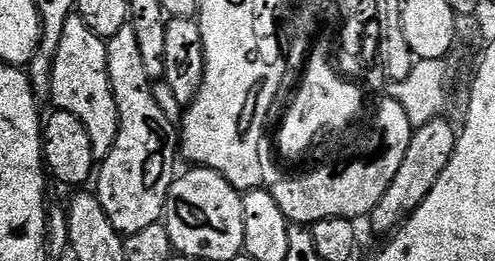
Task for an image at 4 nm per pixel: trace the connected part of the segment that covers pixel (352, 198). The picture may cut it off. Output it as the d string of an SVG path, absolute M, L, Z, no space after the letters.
M385 99L376 109L372 130L364 137L361 145L353 147L349 153L312 169L297 177L284 177L270 185L274 203L282 210L282 215L293 225L311 226L322 219L367 218L378 207L378 199L386 195L386 187L398 175L406 147L410 147L414 127L402 107L402 103Z

